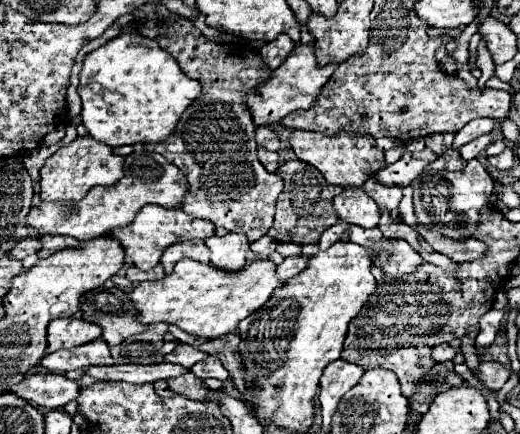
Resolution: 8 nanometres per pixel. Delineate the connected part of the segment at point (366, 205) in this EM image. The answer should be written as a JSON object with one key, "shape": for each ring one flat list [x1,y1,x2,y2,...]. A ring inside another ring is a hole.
{"shape":[[348,187,344,189,334,201,336,213,340,219,348,223,356,223,360,227,376,227,380,221,380,209,362,187]]}

